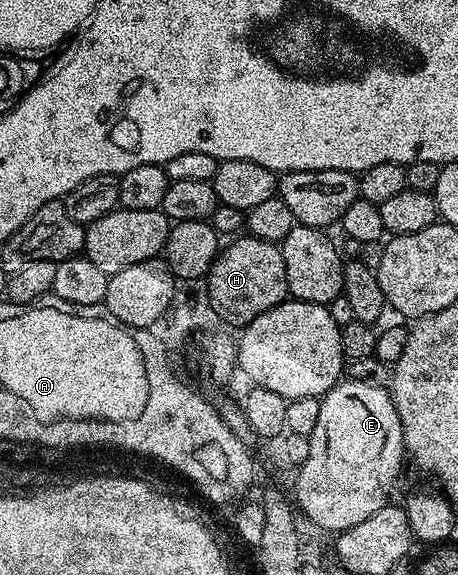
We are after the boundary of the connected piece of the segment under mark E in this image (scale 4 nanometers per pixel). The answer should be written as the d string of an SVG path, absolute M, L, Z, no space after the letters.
M340 380L327 394L322 395L320 417L316 419L316 428L312 428L308 437L308 460L297 467L298 483L294 486L294 494L311 527L319 526L322 530L334 530L333 532L356 528L356 524L368 520L368 516L387 505L389 498L386 497L402 470L406 445L400 416L386 386Z

